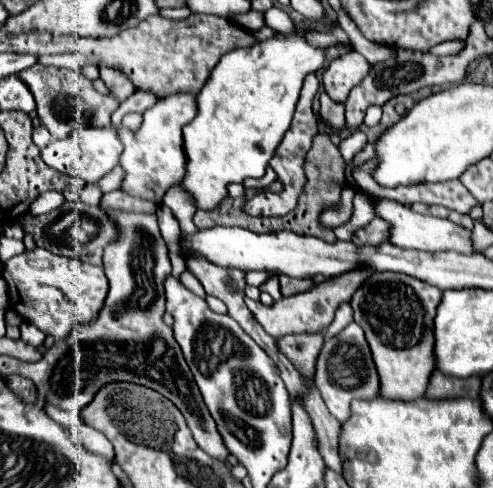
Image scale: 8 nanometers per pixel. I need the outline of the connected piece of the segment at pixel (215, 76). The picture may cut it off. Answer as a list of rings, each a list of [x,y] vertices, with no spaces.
[[[296,24],[298,28],[298,36],[290,36],[290,34],[276,34],[272,40],[266,40],[266,42],[260,42],[260,44],[254,44],[252,48],[238,48],[238,50],[232,50],[228,54],[222,56],[222,60],[218,62],[218,66],[212,70],[210,78],[206,80],[204,88],[196,94],[196,116],[190,124],[186,124],[182,128],[184,132],[184,156],[186,156],[186,172],[184,172],[184,178],[180,182],[180,186],[186,186],[186,192],[194,198],[194,206],[200,208],[200,210],[214,210],[226,196],[228,196],[228,184],[232,182],[244,182],[248,176],[252,178],[260,178],[264,176],[264,170],[266,170],[266,164],[270,162],[270,158],[274,156],[284,132],[288,130],[290,122],[292,122],[292,116],[294,116],[294,108],[296,108],[296,102],[298,102],[298,94],[300,94],[300,88],[302,88],[302,82],[304,82],[304,76],[310,74],[310,72],[316,72],[322,64],[324,64],[324,50],[322,48],[314,48],[310,46],[302,34],[308,30],[304,24]]]

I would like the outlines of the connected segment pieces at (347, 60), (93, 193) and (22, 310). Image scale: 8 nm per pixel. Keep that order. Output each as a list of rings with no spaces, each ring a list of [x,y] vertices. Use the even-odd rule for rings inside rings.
[[[350,50],[328,64],[328,68],[322,72],[322,86],[332,100],[344,102],[350,90],[358,86],[370,70],[372,64],[362,54]]]
[[[86,184],[80,192],[78,192],[78,202],[84,202],[88,206],[98,206],[100,204],[100,196],[102,192],[98,190],[98,186],[94,184]],[[86,194],[86,196],[84,196]]]
[[[34,248],[32,252],[10,258],[4,264],[2,278],[8,284],[10,308],[54,340],[62,340],[74,328],[96,320],[108,294],[108,278],[102,266],[78,258],[56,256],[44,248]]]

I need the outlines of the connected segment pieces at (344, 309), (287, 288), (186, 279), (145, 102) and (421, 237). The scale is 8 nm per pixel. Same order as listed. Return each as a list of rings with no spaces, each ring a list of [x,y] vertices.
[[[344,302],[340,305],[340,308],[336,310],[332,324],[324,330],[324,338],[336,336],[336,334],[338,334],[344,326],[348,326],[350,322],[353,322],[353,310],[350,302]]]
[[[282,276],[280,280],[280,286],[282,286],[282,294],[284,296],[290,296],[290,294],[296,294],[296,292],[304,292],[308,288],[314,286],[314,282],[310,278],[304,278],[304,280],[296,280],[296,278],[288,278],[288,276]]]
[[[186,270],[186,272],[180,276],[180,280],[182,280],[182,282],[184,282],[184,284],[186,284],[186,286],[188,286],[188,288],[194,292],[194,294],[198,294],[198,296],[205,299],[206,292],[204,292],[202,284],[198,282],[198,278],[196,278],[192,272],[188,272],[188,270]]]
[[[136,90],[128,100],[124,100],[120,104],[120,108],[112,114],[112,126],[120,126],[122,118],[128,114],[128,112],[144,112],[148,110],[152,104],[156,104],[156,96],[152,96],[150,92],[144,92],[144,90]]]
[[[376,200],[376,214],[382,220],[388,220],[392,224],[392,240],[394,244],[400,244],[402,248],[416,248],[426,252],[442,252],[442,250],[454,250],[460,254],[476,254],[472,244],[472,230],[454,224],[452,220],[424,216],[418,212],[412,212],[404,204],[396,204],[392,200]]]

